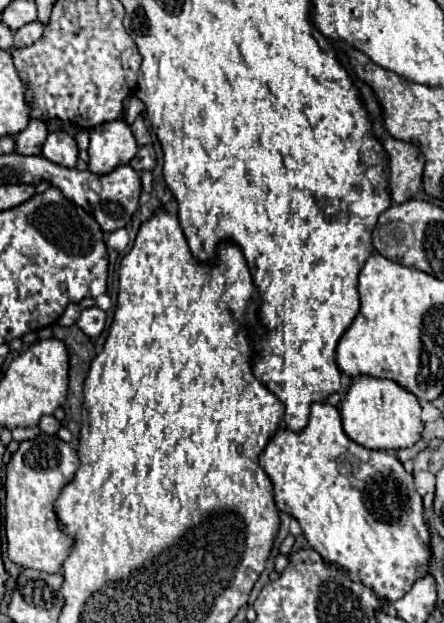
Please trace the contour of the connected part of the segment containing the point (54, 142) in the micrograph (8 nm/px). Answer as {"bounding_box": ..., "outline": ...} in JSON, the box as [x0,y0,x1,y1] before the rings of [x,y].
{"bounding_box":[42,131,78,169],"outline":[[[54,131],[46,139],[42,147],[42,155],[52,163],[72,169],[76,167],[76,161],[78,161],[78,147],[76,147],[76,141],[68,133]]]}

